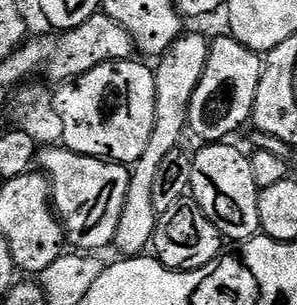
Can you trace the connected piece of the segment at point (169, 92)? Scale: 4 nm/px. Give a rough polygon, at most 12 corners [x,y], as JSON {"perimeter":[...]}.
{"perimeter":[[178,37],[155,65],[155,127],[129,170],[112,248],[142,256],[159,166],[186,136],[210,38]]}

